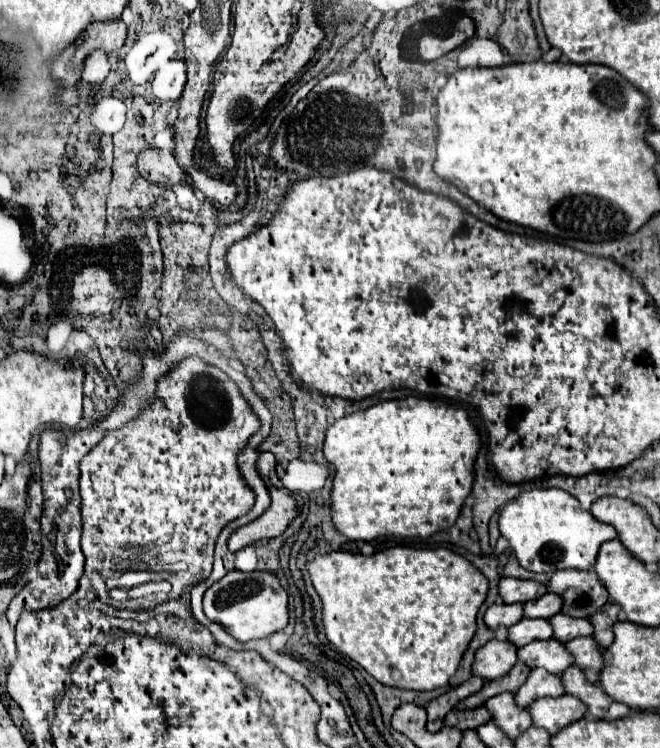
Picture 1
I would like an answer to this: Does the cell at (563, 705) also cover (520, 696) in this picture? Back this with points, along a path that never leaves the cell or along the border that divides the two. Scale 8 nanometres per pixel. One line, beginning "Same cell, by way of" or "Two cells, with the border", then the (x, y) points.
Two cells, with the border (527, 708), (528, 706), (530, 706), (530, 704), (535, 703), (536, 700), (549, 697), (555, 698), (564, 695), (565, 693)

